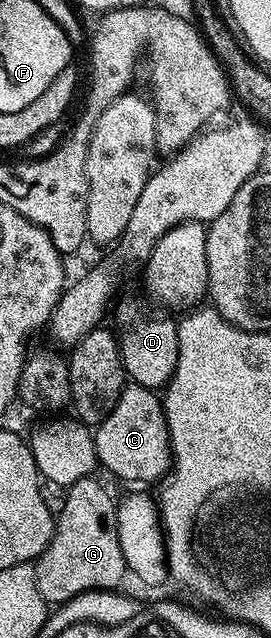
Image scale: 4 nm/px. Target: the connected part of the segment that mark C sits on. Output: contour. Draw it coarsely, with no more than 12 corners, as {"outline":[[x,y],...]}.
{"outline":[[124,387],[93,434],[102,470],[158,484],[173,466],[163,400]]}

